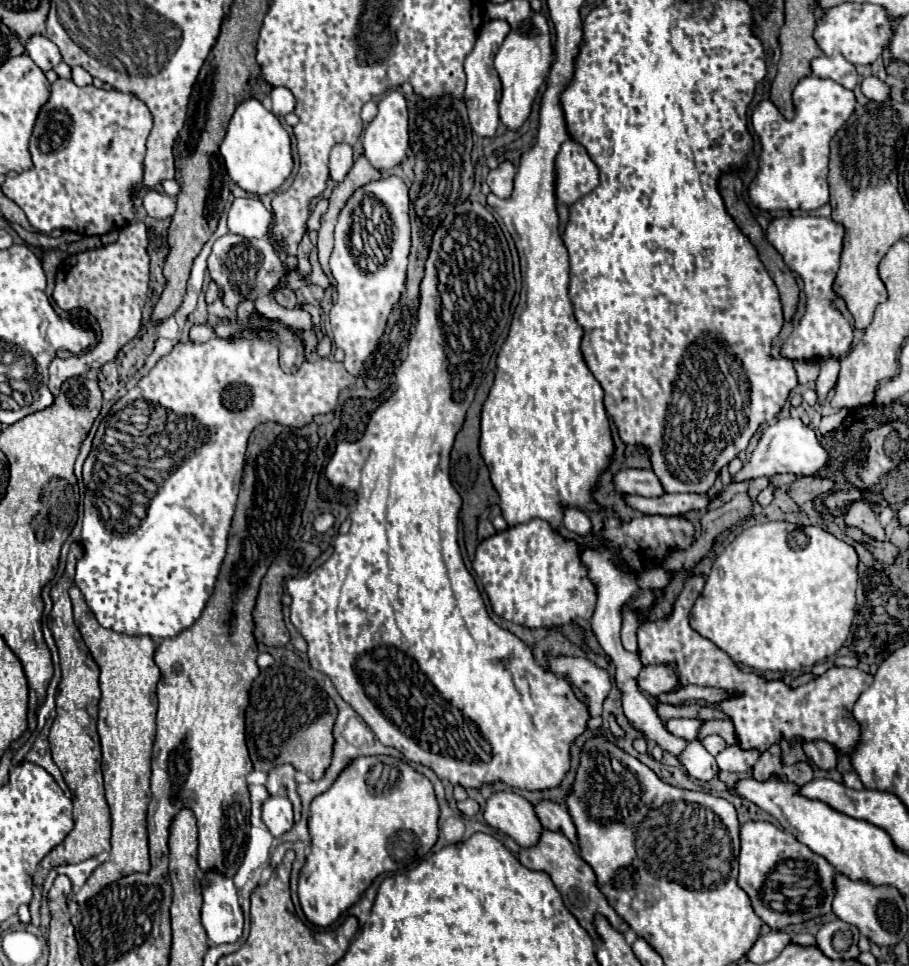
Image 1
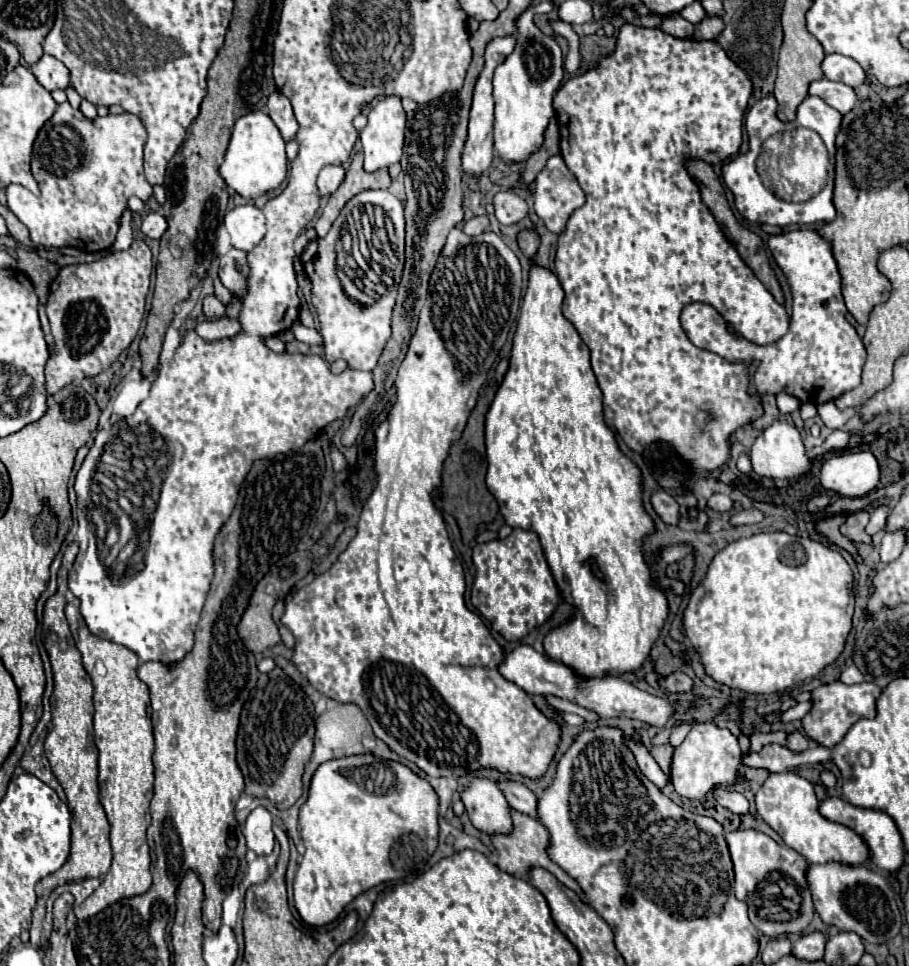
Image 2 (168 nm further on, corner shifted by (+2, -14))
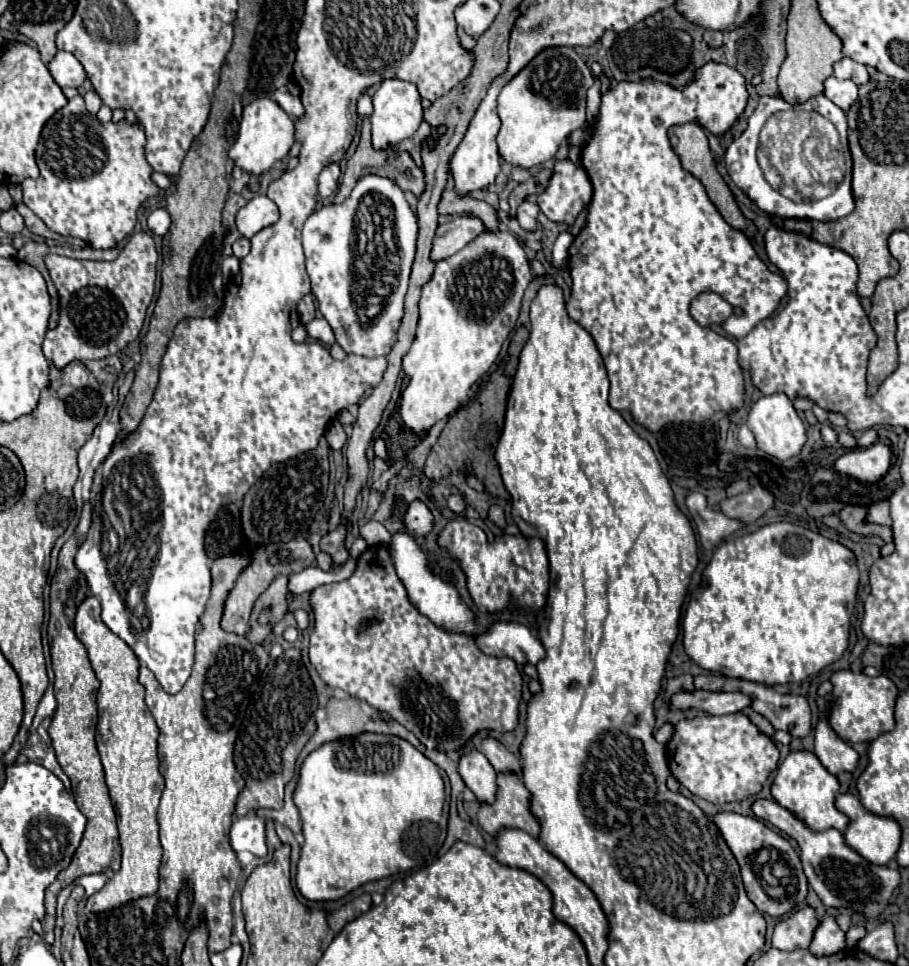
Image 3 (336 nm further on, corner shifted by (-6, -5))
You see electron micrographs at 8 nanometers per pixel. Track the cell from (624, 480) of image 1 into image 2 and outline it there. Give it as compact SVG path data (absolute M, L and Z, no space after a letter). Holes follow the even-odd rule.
M656 490L652 496L652 506L658 512L658 516L666 522L666 524L678 524L680 518L684 516L684 512L680 510L680 504L674 500L674 496L670 496L666 490Z

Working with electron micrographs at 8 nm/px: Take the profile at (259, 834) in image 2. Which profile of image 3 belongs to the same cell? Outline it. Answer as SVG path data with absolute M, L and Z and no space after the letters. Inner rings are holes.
M258 815L236 819L230 829L230 841L232 841L232 849L236 853L250 851L256 857L266 857L268 855L266 819L262 819Z

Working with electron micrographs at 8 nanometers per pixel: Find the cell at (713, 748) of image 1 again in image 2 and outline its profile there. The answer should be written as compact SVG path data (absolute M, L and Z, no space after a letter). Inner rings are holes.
M694 724L686 740L674 750L670 782L676 792L688 800L702 800L714 786L734 786L742 782L740 776L742 750L738 746L738 738L728 728L718 728L716 724Z

